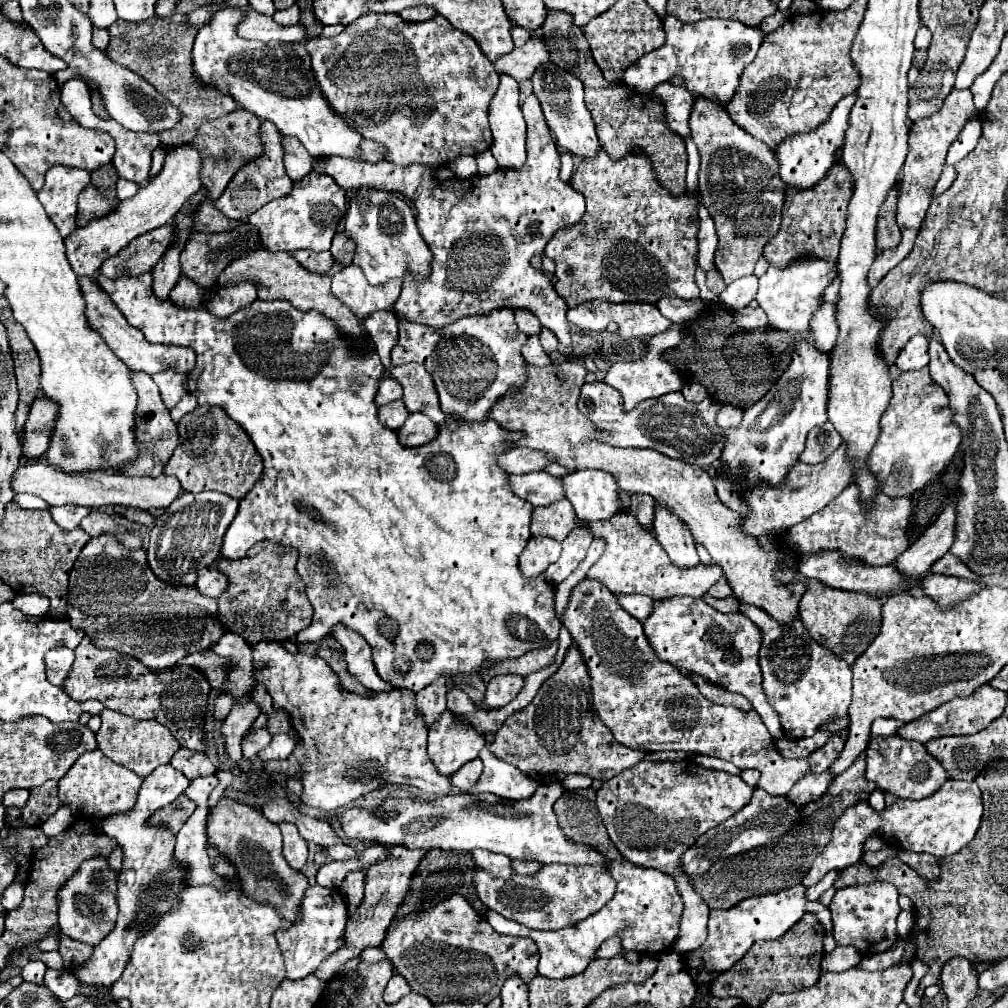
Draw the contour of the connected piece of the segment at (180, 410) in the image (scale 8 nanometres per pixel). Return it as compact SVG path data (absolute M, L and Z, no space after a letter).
M186 393L178 403L176 403L176 407L170 411L170 415L172 415L172 419L174 421L180 421L180 417L182 415L186 415L188 411L192 411L192 409L196 409L196 397L192 397L192 393Z

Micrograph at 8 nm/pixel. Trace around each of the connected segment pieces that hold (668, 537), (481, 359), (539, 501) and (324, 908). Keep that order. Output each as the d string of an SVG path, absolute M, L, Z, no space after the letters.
M654 505L654 535L660 541L660 545L666 549L668 557L678 567L692 567L698 565L698 553L692 539L692 533L688 531L688 525L680 521L674 513L670 513L664 505Z
M496 309L486 315L470 315L442 329L400 321L400 337L392 347L392 365L408 361L424 363L434 373L446 421L484 423L488 413L508 391L522 391L528 383L528 363L522 357L522 345L528 335L518 331L512 309Z
M540 471L540 473L528 473L528 475L512 475L512 491L516 495L524 497L526 501L532 501L532 505L550 505L566 497L564 483L560 477Z
M312 885L302 901L302 919L296 927L276 931L276 941L286 965L288 979L302 979L310 975L326 955L334 953L344 941L344 925L348 919L348 905L338 889L324 889L320 885Z

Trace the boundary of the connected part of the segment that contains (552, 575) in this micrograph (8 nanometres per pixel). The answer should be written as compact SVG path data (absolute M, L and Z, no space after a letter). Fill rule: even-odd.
M580 523L572 529L572 533L562 541L562 555L556 563L552 563L548 569L546 569L546 581L550 585L558 585L562 583L576 567L578 563L586 557L586 551L592 543L594 535L592 535L592 529L586 525L586 523Z

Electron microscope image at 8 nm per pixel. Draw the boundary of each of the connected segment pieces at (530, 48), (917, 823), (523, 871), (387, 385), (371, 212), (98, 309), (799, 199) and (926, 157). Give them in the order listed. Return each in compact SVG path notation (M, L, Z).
M532 37L524 47L512 49L494 61L498 73L514 77L518 83L532 77L536 65L548 61L548 49L540 37Z
M956 779L946 781L936 793L932 793L926 799L920 801L896 799L890 807L884 807L882 811L874 811L868 801L858 801L846 807L846 811L834 823L828 845L818 853L818 857L804 873L802 885L812 887L820 883L830 869L844 869L848 865L858 863L860 855L864 853L864 843L872 835L874 837L878 835L892 847L900 841L900 849L932 853L936 857L952 855L974 839L980 827L980 819L982 819L982 797L978 785Z
M512 861L512 869L518 873L518 875L534 875L540 871L540 863L534 863L534 861Z
M384 377L384 379L380 381L380 387L378 387L376 405L382 407L382 405L392 403L392 401L396 401L396 399L400 399L400 397L402 397L402 385L400 385L396 379L392 379L392 377Z
M370 187L356 189L356 193L350 197L350 209L346 213L346 233L350 233L350 237L356 241L352 263L364 271L368 283L372 285L380 285L394 277L402 279L406 269L418 279L430 273L432 253L418 233L414 213L408 203L392 191Z
M78 277L82 297L86 301L86 319L88 325L104 339L104 343L110 347L110 351L132 371L144 371L148 375L162 373L162 371L176 371L180 375L186 375L192 371L192 365L196 363L196 353L190 347L180 347L180 345L154 345L150 343L144 333L140 333L136 327L128 325L120 309L108 299L108 293L96 283L92 277Z
M836 163L828 177L816 185L816 189L808 189L804 193L792 193L786 189L786 203L782 209L782 225L780 231L768 241L764 249L764 257L774 267L784 267L792 263L798 255L816 255L820 259L836 261L840 249L840 237L846 225L846 205L848 197L852 197L852 181L848 181L848 169L844 163Z
M968 89L964 91L952 91L942 109L938 113L934 113L932 117L926 117L926 119L918 119L912 123L910 127L910 143L908 143L908 157L906 157L906 163L902 167L902 179L900 179L900 185L898 185L898 215L896 215L896 221L900 225L900 231L902 231L902 241L898 247L894 249L886 249L882 251L868 277L872 281L872 287L876 287L882 277L894 269L908 253L910 249L914 247L914 239L916 239L916 233L922 225L922 219L924 219L924 213L932 201L932 189L942 173L942 167L944 167L944 159L946 159L946 153L948 153L948 147L956 141L958 133L962 131L964 123L974 117L978 111L974 107L974 101L972 101L972 93Z

